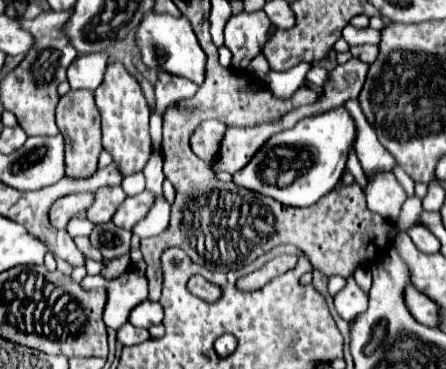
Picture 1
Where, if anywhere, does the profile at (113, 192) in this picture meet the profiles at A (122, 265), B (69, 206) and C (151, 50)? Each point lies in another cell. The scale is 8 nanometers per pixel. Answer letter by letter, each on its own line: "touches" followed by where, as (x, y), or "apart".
A: apart
B: touches (91, 204)
C: apart

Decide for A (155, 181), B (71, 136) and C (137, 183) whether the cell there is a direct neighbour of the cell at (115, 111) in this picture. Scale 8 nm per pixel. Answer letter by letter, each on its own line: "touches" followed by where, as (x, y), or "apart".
A: touches (148, 159)
B: touches (100, 119)
C: touches (132, 173)

